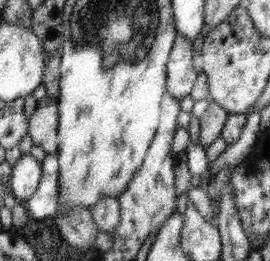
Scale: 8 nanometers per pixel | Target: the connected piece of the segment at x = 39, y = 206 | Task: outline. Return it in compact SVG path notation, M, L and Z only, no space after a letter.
M47 154L42 162L42 179L30 200L23 201L29 214L35 219L54 216L58 209L59 198L59 161L57 154Z

